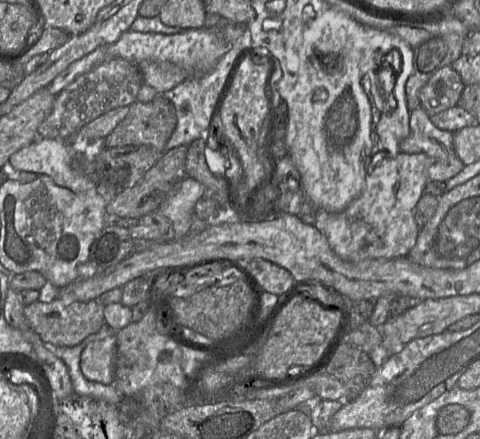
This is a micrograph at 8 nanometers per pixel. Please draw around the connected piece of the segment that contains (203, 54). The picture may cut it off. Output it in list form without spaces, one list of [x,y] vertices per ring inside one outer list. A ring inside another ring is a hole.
[[[221,25],[217,28],[203,27],[201,29],[186,30],[174,35],[128,30],[115,43],[100,46],[93,52],[73,62],[66,70],[54,78],[47,86],[47,89],[53,95],[57,95],[78,76],[113,58],[123,58],[134,64],[138,64],[143,60],[166,61],[191,71],[191,76],[202,76],[215,68],[221,58],[231,49],[232,45],[221,37]]]

